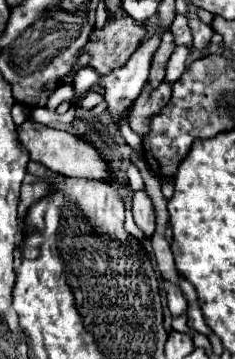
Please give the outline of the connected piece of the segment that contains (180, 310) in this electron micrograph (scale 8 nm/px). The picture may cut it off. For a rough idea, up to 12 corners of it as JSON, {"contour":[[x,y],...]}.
{"contour":[[166,283],[172,317],[188,309],[180,287]]}

